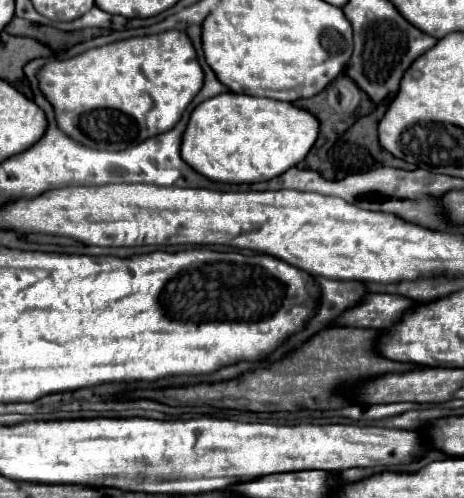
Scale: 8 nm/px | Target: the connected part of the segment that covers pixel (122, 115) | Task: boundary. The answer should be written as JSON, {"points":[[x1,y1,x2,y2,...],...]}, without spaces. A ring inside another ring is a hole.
{"points":[[184,31,94,47,76,57,46,63,36,77,54,107,60,131,84,147,102,151,122,151,172,129,204,83,196,51]]}

